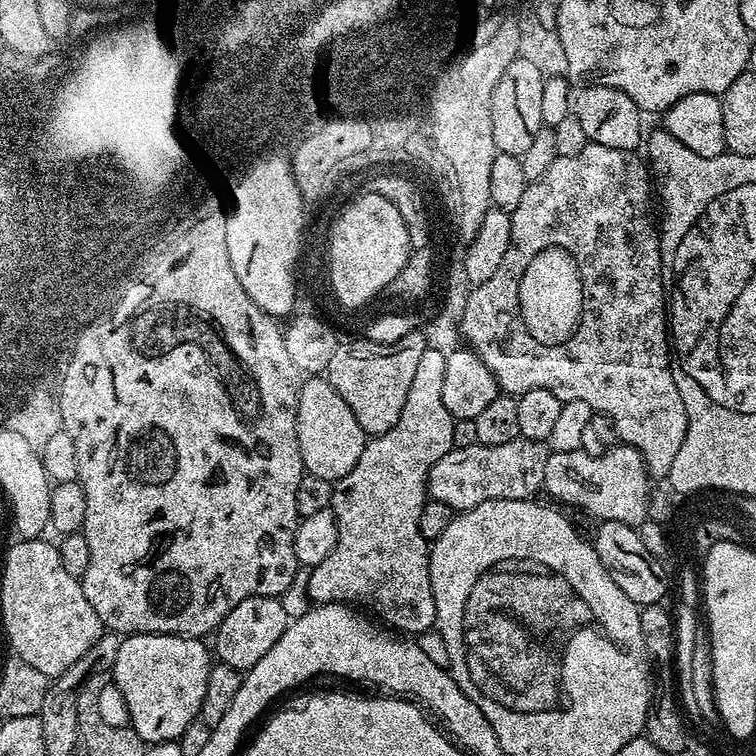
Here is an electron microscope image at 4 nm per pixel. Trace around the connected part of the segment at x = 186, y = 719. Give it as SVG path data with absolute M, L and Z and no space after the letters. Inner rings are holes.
M128 634L121 639L118 658L110 669L110 680L124 699L124 708L128 711L127 723L143 738L145 745L179 741L182 730L199 717L202 698L206 698L206 678L210 667L210 648L204 643L203 639L190 636L155 634Z

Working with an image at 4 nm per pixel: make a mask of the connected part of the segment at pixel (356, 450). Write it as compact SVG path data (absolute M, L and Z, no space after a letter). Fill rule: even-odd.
M323 375L307 377L300 385L300 397L296 407L296 437L307 475L338 481L354 470L366 437L358 418L346 406L346 401Z

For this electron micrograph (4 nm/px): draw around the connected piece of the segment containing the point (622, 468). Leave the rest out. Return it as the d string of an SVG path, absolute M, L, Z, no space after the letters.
M621 443L601 456L586 454L580 449L569 453L549 451L543 491L569 504L569 509L586 512L597 521L613 520L639 526L648 519L648 483L650 477L638 450Z

